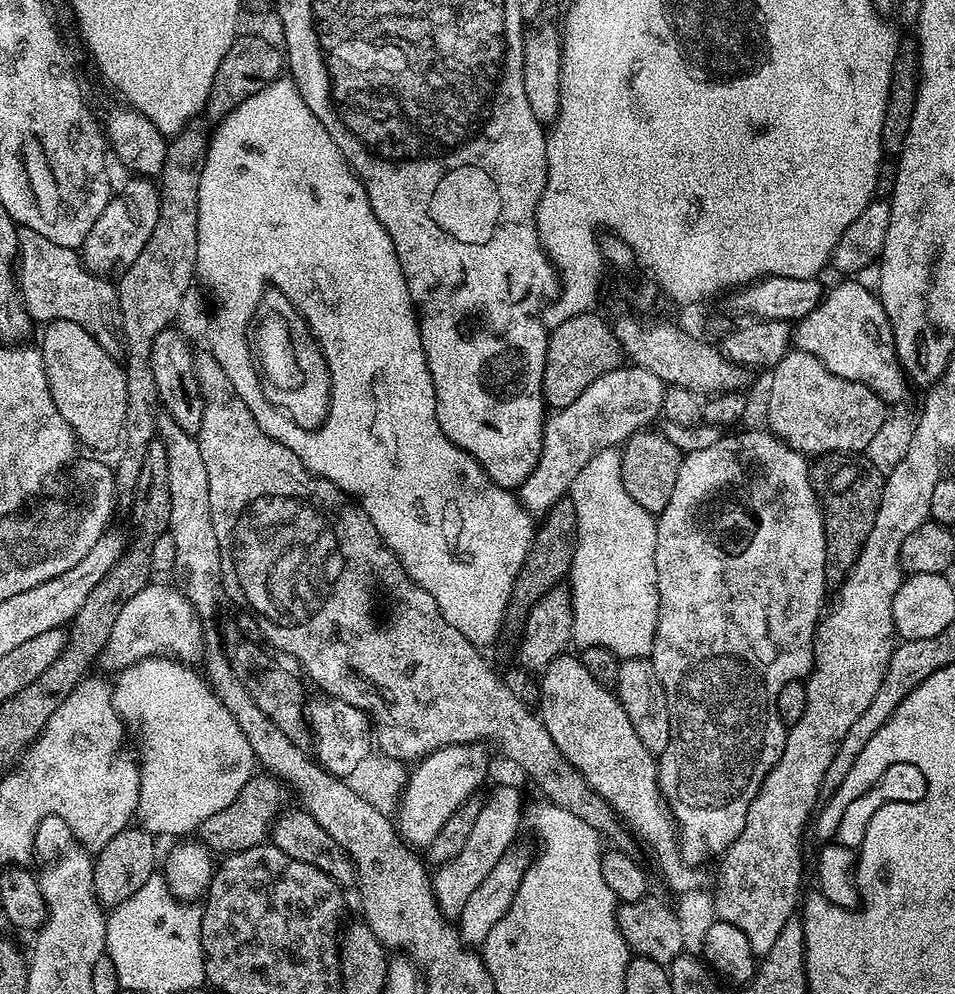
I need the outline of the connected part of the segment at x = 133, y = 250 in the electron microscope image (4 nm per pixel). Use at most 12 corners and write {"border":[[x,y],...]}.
{"border":[[132,178],[82,245],[85,267],[111,277],[150,242],[157,185]]}

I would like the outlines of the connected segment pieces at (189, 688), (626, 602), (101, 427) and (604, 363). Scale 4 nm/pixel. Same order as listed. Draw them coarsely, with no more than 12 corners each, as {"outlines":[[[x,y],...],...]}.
{"outlines":[[[133,665],[116,711],[140,727],[138,816],[203,829],[258,768],[195,667]],[[621,449],[572,483],[572,644],[652,655],[657,517]],[[79,324],[43,330],[52,397],[81,445],[121,447],[128,376]],[[592,310],[551,329],[544,402],[570,406],[621,367],[620,343]]]}

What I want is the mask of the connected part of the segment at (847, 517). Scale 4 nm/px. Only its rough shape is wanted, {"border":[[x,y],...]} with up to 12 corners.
{"border":[[856,454],[810,464],[824,519],[824,578],[860,557],[882,472]]}

